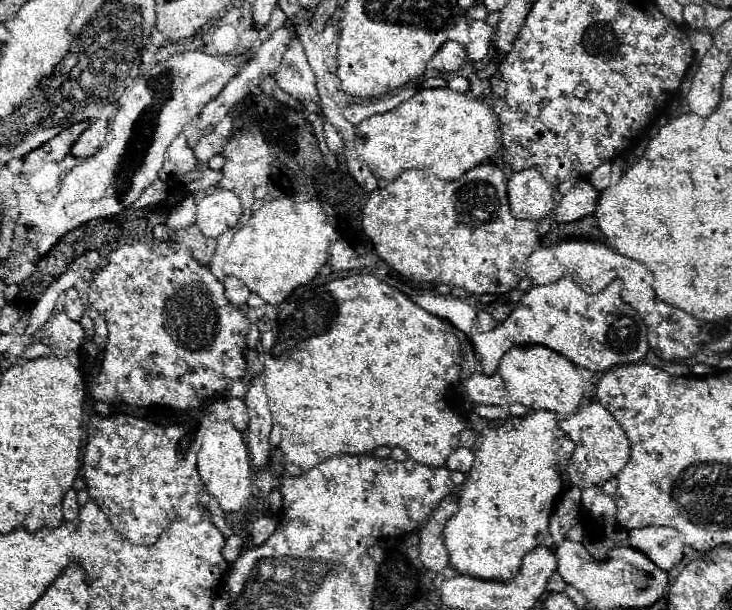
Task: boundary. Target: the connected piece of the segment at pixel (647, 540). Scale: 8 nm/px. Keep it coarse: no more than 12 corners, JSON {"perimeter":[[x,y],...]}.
{"perimeter":[[649,525],[627,533],[663,571],[683,559],[677,529]]}

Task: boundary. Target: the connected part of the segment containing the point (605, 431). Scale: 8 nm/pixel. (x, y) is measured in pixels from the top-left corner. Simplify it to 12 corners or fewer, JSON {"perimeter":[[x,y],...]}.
{"perimeter":[[593,401],[559,427],[575,445],[565,473],[581,489],[615,477],[629,439]]}

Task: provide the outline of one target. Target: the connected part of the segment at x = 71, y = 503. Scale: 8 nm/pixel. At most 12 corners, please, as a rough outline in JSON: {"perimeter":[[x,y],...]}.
{"perimeter":[[69,489],[63,497],[65,519],[79,515],[77,491]]}

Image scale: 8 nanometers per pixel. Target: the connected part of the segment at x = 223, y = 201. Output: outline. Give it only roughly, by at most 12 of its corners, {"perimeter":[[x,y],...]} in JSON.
{"perimeter":[[215,189],[197,205],[203,237],[219,237],[243,221],[231,191]]}

